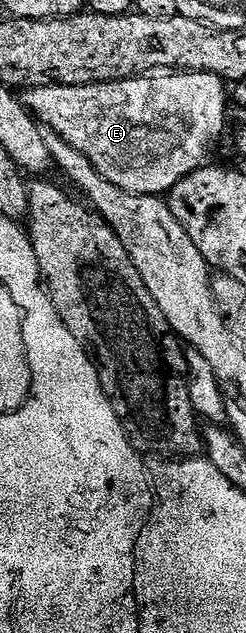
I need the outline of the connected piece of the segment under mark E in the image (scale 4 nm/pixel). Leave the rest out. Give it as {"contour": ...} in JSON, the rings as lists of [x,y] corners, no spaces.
{"contour":[[[159,70],[154,74],[140,74],[131,77],[130,80],[108,80],[106,82],[88,82],[85,84],[40,84],[31,86],[22,93],[21,99],[27,111],[35,117],[36,121],[44,128],[52,128],[69,146],[81,150],[89,162],[103,177],[113,186],[121,186],[129,194],[145,194],[146,196],[159,196],[170,191],[170,188],[183,176],[188,176],[194,168],[200,167],[208,159],[207,151],[211,148],[211,143],[223,132],[223,127],[227,124],[227,94],[229,98],[229,88],[222,76],[217,72],[206,70]]]}

